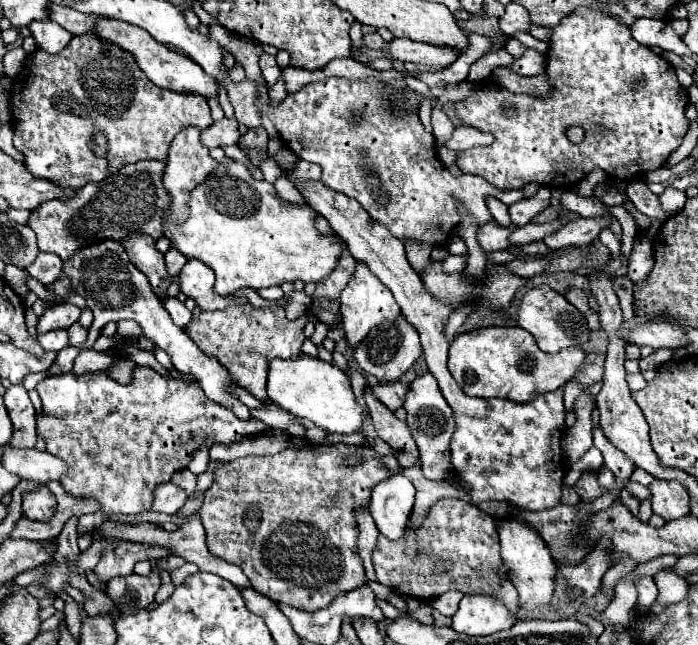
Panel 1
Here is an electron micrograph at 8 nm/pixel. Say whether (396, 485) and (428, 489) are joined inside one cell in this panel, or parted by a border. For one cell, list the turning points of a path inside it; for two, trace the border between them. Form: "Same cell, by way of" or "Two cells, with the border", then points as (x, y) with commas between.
Two cells, with the border (402, 473), (402, 475), (405, 475), (413, 482), (416, 488), (416, 498), (410, 521)

